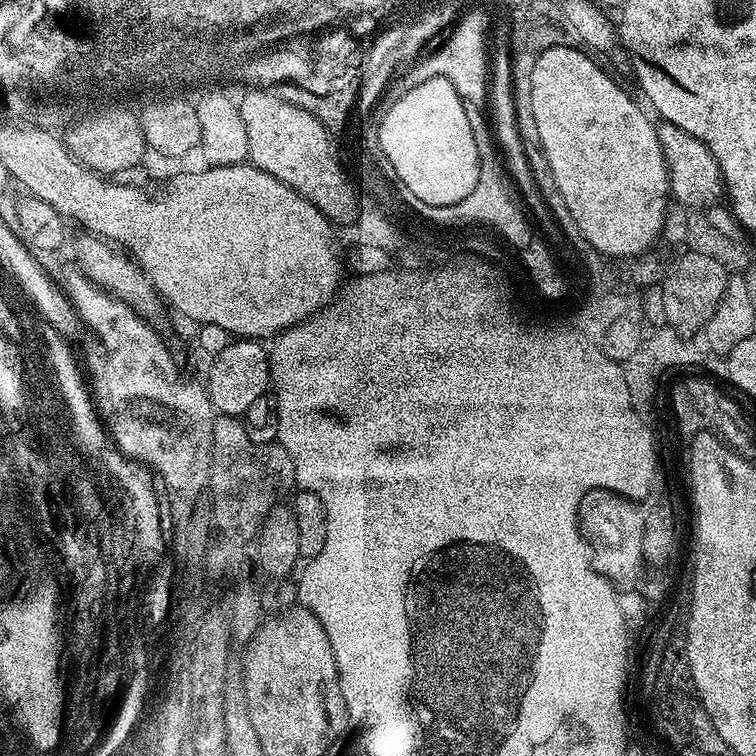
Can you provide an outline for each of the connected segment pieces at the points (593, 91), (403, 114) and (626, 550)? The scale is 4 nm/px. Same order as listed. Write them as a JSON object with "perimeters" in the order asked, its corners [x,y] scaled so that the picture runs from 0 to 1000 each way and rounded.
{"perimeters":[[[[739,62],[728,63],[716,71],[712,82],[706,85],[706,93],[702,99],[702,134],[706,138],[708,164],[712,165],[713,181],[717,183],[717,193],[721,194],[722,209],[726,210],[728,224],[733,228],[731,238],[738,238],[742,249],[746,251],[746,259],[750,259],[751,270],[755,271],[757,280],[771,295],[772,304],[782,311],[783,320],[792,324],[802,333],[841,333],[852,328],[852,323],[860,316],[860,280],[866,280],[876,272],[880,251],[878,218],[874,216],[878,209],[878,200],[873,192],[873,184],[868,176],[869,165],[862,164],[864,155],[851,148],[844,139],[836,134],[836,127],[824,116],[815,111],[810,101],[803,101],[791,86],[783,79],[784,75],[776,67],[765,65],[749,65]]],[[[579,99],[529,124],[500,160],[504,198],[509,209],[520,217],[525,233],[560,266],[577,272],[608,267],[627,250],[634,233],[634,201],[627,188],[626,156],[614,143],[610,122],[590,102]]],[[[783,651],[766,665],[763,698],[767,712],[778,716],[779,730],[786,734],[788,751],[802,759],[820,759],[836,765],[844,751],[844,714],[849,712],[851,683],[840,665],[808,652]]]]}

